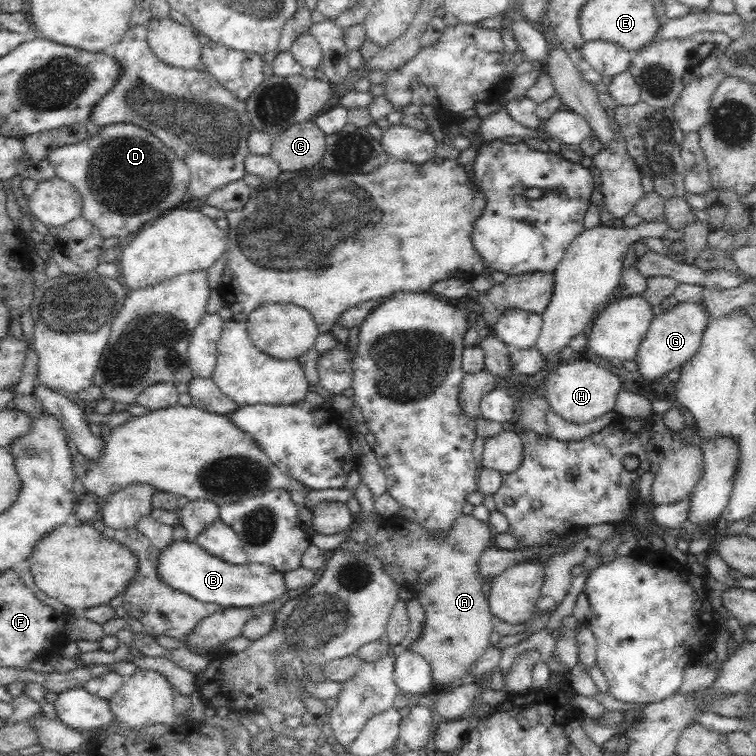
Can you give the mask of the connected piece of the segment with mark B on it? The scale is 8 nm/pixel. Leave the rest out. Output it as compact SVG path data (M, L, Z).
M187 538L172 540L159 551L157 573L171 588L184 592L195 600L219 604L221 608L259 607L288 592L284 574L277 568L252 562L230 564Z

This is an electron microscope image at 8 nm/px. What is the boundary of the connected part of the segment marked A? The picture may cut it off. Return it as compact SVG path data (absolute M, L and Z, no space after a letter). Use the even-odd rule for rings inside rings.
M375 510L362 527L368 535L366 545L381 562L401 566L405 583L414 586L415 598L425 610L422 634L409 644L409 651L427 660L439 691L458 685L491 645L492 615L478 573L480 554L492 540L488 522L462 514L448 533L432 536L416 520L397 515L385 518Z

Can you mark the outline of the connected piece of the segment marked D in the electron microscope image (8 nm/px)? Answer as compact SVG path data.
M118 122L102 126L97 136L89 135L86 140L76 144L65 144L52 149L47 154L55 175L78 189L82 195L82 218L92 223L106 240L115 237L119 246L125 245L131 232L141 229L146 222L152 222L168 210L185 204L190 171L186 163L176 153L164 146L162 141L141 126L129 122Z

